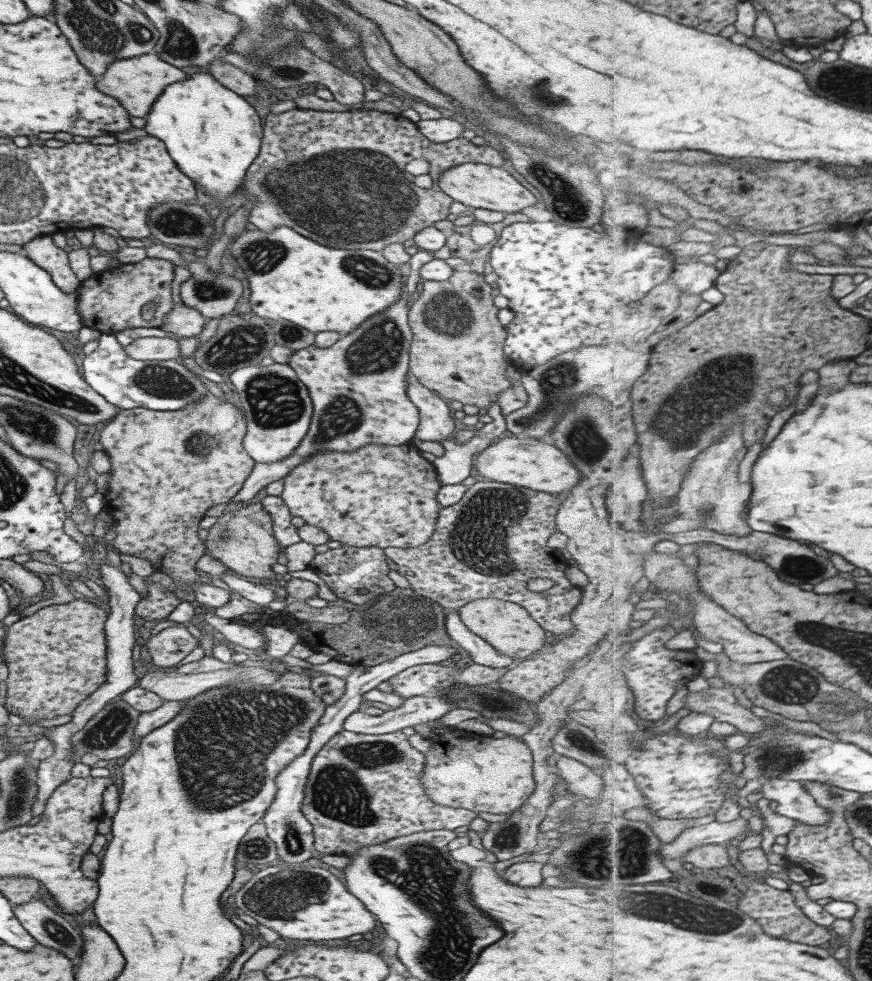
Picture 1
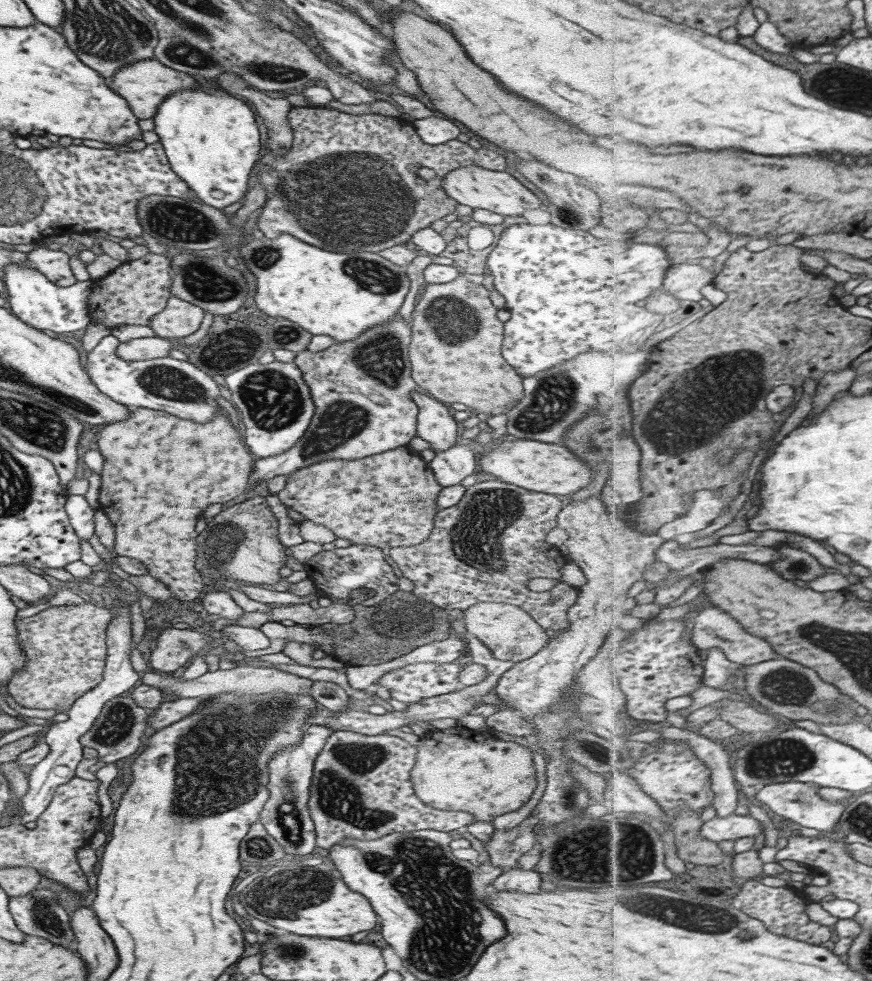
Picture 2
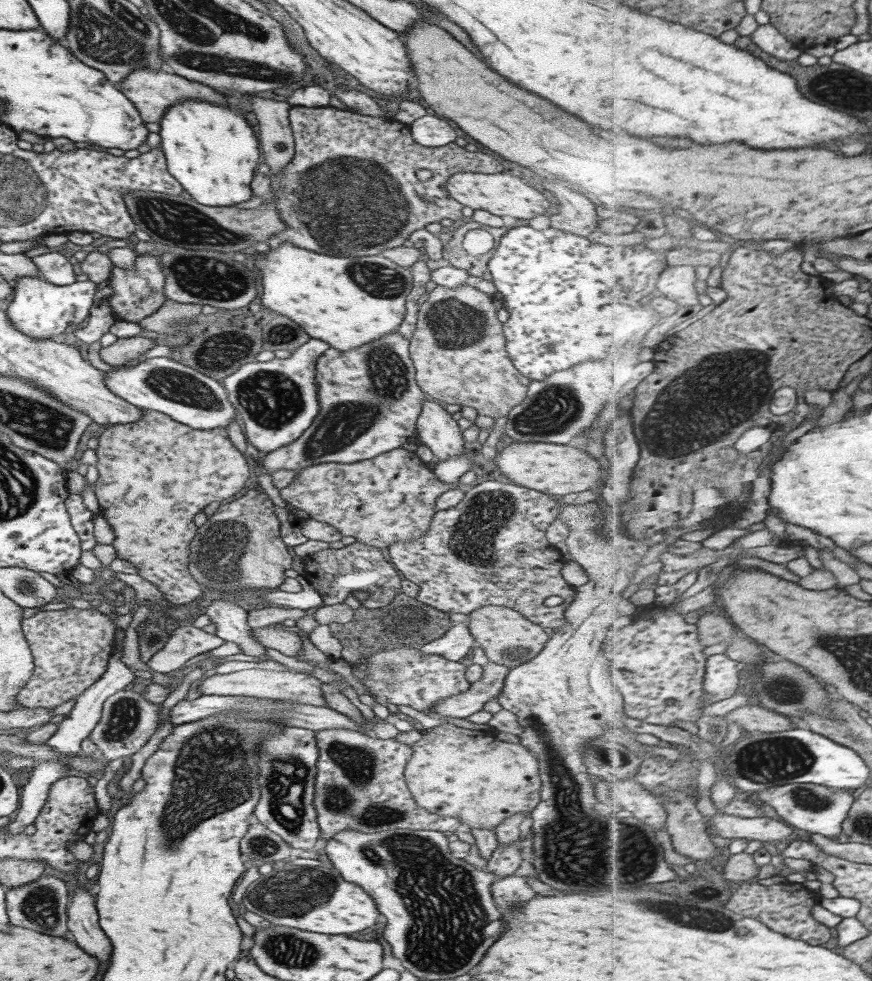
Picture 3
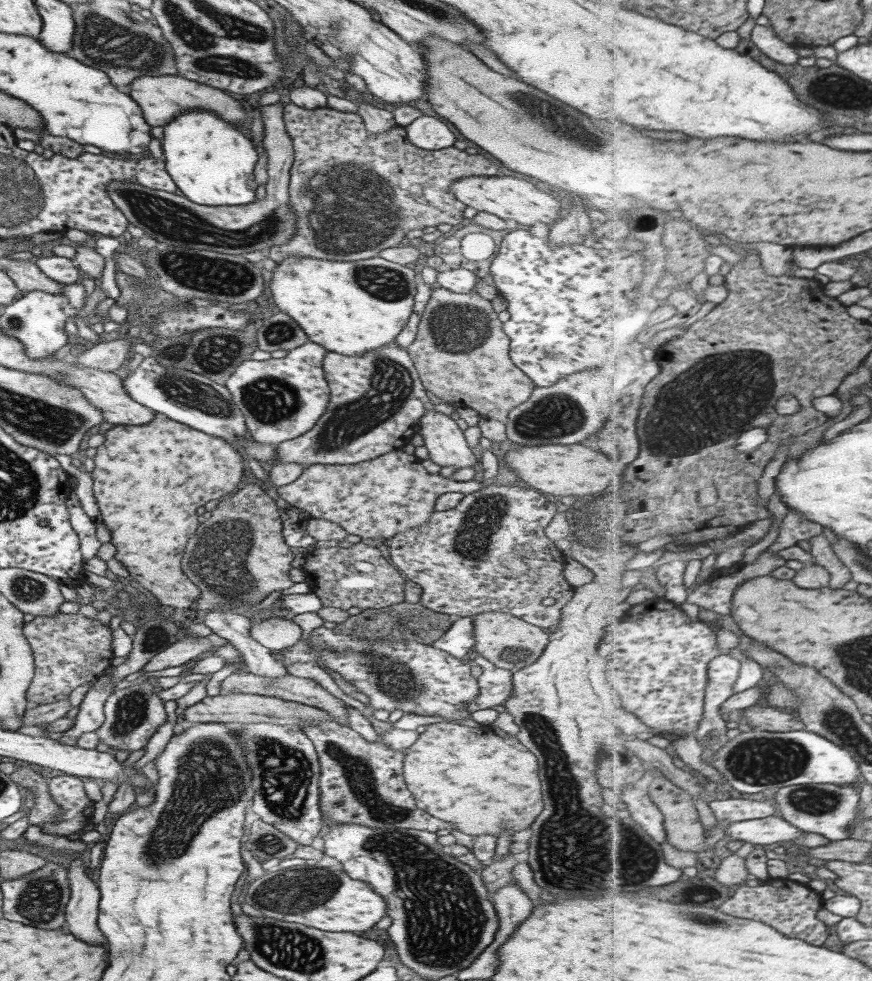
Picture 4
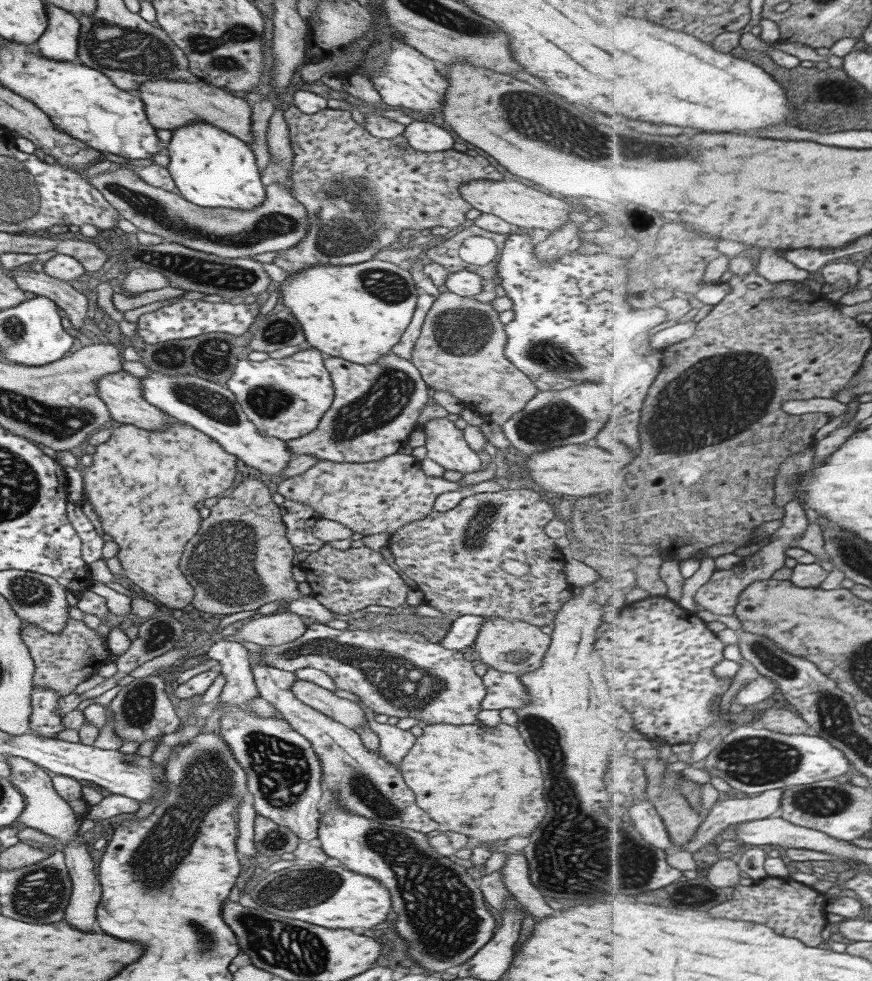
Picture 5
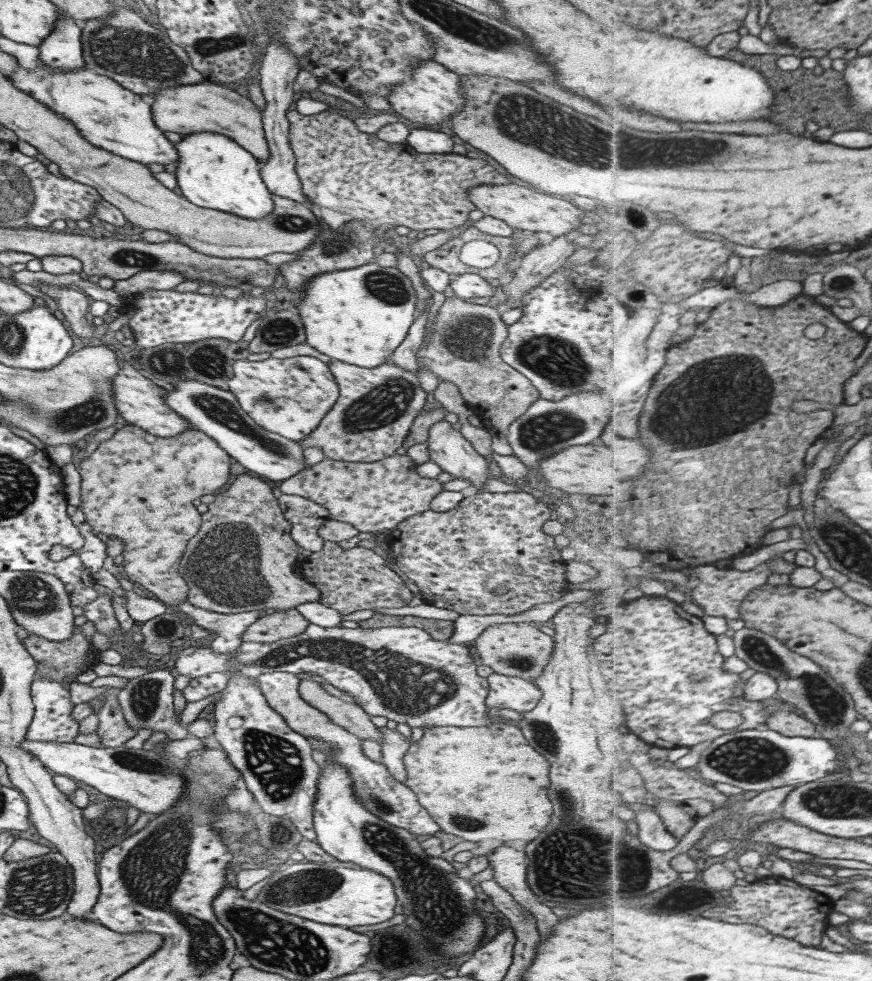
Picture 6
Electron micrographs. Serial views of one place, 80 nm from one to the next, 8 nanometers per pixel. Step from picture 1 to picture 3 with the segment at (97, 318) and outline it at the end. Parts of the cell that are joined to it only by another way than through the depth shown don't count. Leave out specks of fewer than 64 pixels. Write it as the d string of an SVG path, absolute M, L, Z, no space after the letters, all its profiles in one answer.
M136 255L134 267L129 270L114 266L108 274L108 284L113 294L106 298L112 316L118 320L137 323L153 314L166 299L163 292L164 282L164 272L158 257L154 255Z

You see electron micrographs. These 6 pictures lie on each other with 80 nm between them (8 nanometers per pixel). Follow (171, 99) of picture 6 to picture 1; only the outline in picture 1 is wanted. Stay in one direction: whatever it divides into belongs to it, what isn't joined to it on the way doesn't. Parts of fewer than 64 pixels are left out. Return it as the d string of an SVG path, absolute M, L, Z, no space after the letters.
M154 52L140 54L136 57L115 59L105 67L105 70L95 76L97 90L115 100L125 109L131 117L143 117L149 114L155 99L159 98L161 91L173 82L180 81L187 77L176 66L163 62Z

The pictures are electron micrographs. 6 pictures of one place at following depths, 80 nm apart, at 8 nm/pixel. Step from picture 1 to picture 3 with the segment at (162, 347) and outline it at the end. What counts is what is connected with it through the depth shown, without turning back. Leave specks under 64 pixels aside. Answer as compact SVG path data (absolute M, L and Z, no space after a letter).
M128 337L116 339L109 346L101 346L99 356L101 360L110 366L125 365L145 358L148 348L155 346L155 342L145 337Z

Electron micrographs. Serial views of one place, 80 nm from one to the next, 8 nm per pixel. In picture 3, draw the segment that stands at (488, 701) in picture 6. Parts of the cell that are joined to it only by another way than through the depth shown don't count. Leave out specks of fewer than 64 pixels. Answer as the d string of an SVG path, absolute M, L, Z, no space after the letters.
M476 644L471 650L471 662L482 668L481 677L471 683L467 691L436 700L427 713L431 712L439 717L466 719L467 716L481 711L489 698L499 694L503 688L503 679L510 668L487 660L483 650L477 648Z

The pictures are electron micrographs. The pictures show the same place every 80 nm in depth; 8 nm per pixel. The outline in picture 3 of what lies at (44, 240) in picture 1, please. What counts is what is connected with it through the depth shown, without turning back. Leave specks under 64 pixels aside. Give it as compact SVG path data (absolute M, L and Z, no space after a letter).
M57 252L39 254L30 258L40 276L55 286L67 286L75 282L75 272L68 258Z

